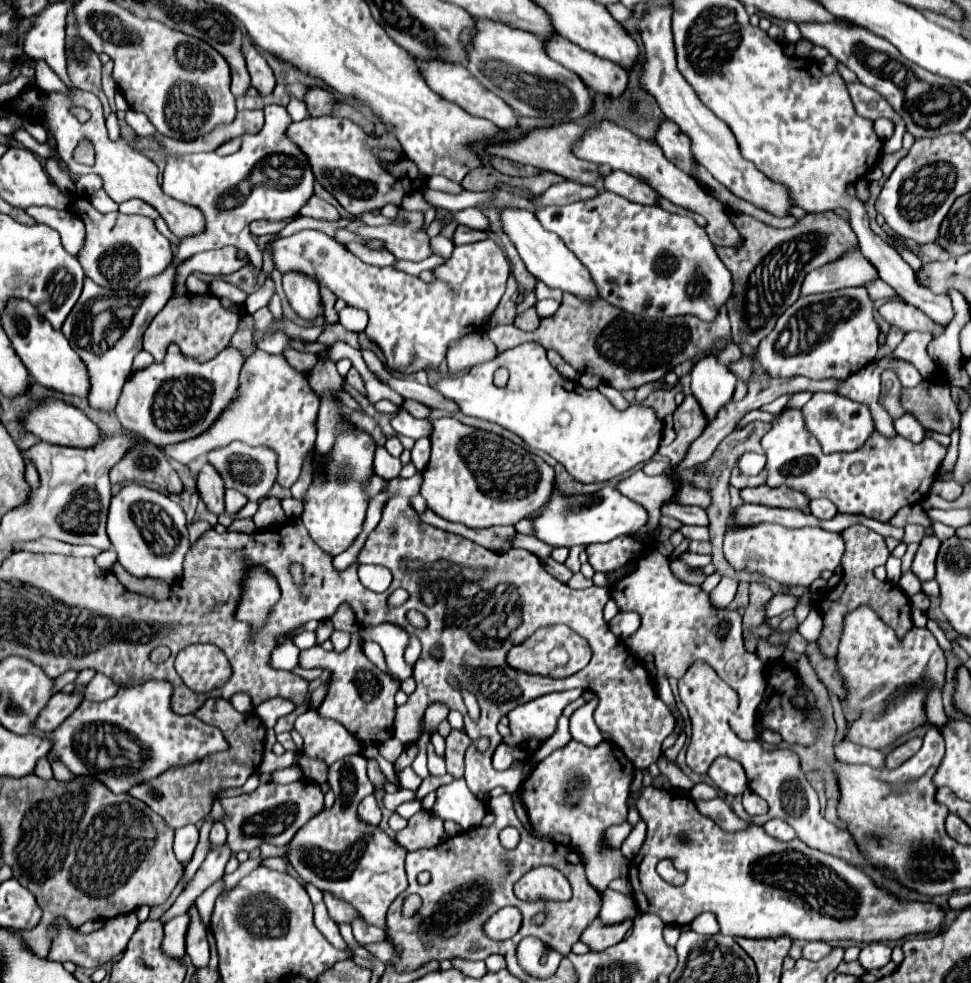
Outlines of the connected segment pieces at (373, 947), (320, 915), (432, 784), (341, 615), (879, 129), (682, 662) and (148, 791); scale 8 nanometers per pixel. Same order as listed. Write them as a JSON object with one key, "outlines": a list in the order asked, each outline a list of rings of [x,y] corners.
{"outlines":[[[[387,941],[373,943],[365,946],[365,948],[384,963],[388,963],[393,957],[398,955],[396,947],[393,947],[393,945]]],[[[324,903],[314,905],[314,923],[316,923],[316,927],[322,931],[322,935],[326,935],[326,939],[328,939],[336,949],[348,951],[348,957],[350,957],[350,959],[354,957],[352,951],[348,949],[346,941],[342,939],[342,935],[340,935],[340,931],[338,931],[338,925],[328,917],[328,911],[326,911],[326,905],[324,905]]],[[[447,773],[442,777],[430,776],[424,779],[417,790],[417,797],[421,801],[428,793],[438,788],[438,785],[449,784],[453,781],[453,776]]],[[[344,605],[344,607],[340,607],[340,609],[334,613],[334,617],[332,617],[330,621],[332,621],[334,629],[342,629],[342,631],[350,631],[350,633],[358,629],[356,619],[354,619],[352,611],[350,611],[346,605]]],[[[878,119],[878,121],[874,121],[874,129],[880,139],[890,139],[892,131],[894,131],[894,123],[888,119]]],[[[656,549],[644,551],[638,559],[638,567],[630,573],[620,577],[616,583],[610,587],[610,597],[616,601],[618,611],[636,611],[640,615],[642,625],[638,627],[636,633],[632,633],[628,639],[624,639],[624,645],[636,659],[644,661],[646,655],[652,655],[658,667],[658,675],[668,675],[668,677],[684,677],[684,671],[696,661],[704,661],[716,669],[722,681],[726,681],[740,697],[740,705],[732,717],[732,728],[739,738],[752,740],[756,737],[754,730],[756,707],[758,707],[758,695],[764,693],[764,671],[766,665],[760,661],[756,653],[746,651],[744,639],[742,639],[742,617],[736,611],[728,609],[714,609],[708,601],[708,593],[704,593],[698,585],[686,585],[680,579],[676,579],[668,567],[668,557],[660,555]]],[[[210,697],[204,703],[204,707],[200,707],[196,711],[196,717],[208,725],[218,727],[224,733],[226,741],[230,743],[230,749],[226,753],[210,755],[198,763],[184,767],[184,769],[166,771],[158,779],[152,779],[140,787],[132,787],[132,791],[130,791],[132,797],[136,797],[136,799],[144,801],[148,807],[152,807],[152,811],[156,811],[160,817],[164,817],[164,821],[174,829],[184,827],[188,823],[198,823],[200,819],[204,819],[212,807],[212,801],[214,801],[214,795],[218,793],[218,789],[242,787],[246,783],[246,779],[252,773],[256,773],[256,769],[260,767],[262,753],[264,753],[266,727],[260,721],[260,717],[256,717],[256,713],[238,713],[230,701]]]]}

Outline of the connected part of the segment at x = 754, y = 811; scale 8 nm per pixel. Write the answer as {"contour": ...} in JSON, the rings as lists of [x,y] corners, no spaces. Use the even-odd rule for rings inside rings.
{"contour":[[[744,791],[744,795],[742,795],[742,803],[744,803],[744,809],[746,809],[746,813],[748,815],[764,815],[764,813],[768,813],[768,805],[764,803],[764,799],[760,799],[760,797],[756,797],[752,791]]]}

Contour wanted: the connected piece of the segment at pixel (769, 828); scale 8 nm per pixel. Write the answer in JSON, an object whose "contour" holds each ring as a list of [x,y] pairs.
{"contour":[[[770,819],[766,825],[764,825],[764,831],[768,835],[772,835],[774,839],[780,839],[780,841],[792,841],[796,837],[796,833],[792,831],[792,827],[786,823],[786,821],[780,821],[780,819]]]}

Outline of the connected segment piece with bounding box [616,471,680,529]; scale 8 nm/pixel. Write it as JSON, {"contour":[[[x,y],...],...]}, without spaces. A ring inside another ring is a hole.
{"contour":[[[636,471],[634,475],[622,479],[616,487],[622,495],[630,497],[632,501],[644,505],[650,513],[648,525],[658,529],[658,519],[660,519],[660,503],[676,495],[680,489],[680,481],[674,477],[648,477],[644,471]]]}

